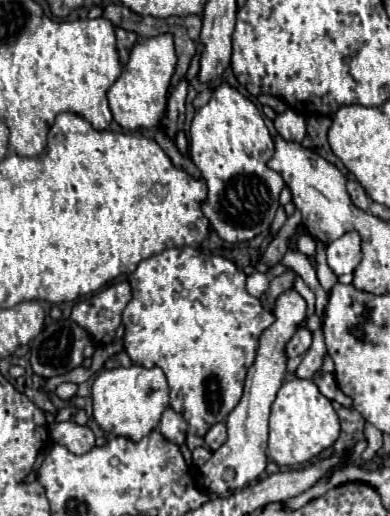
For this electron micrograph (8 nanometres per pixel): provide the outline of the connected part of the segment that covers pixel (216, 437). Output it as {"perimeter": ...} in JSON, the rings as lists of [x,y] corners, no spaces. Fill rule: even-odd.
{"perimeter":[[[217,422],[215,426],[211,426],[211,430],[205,434],[205,442],[211,450],[217,450],[225,440],[227,440],[227,428],[223,422]]]}

